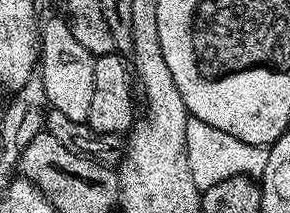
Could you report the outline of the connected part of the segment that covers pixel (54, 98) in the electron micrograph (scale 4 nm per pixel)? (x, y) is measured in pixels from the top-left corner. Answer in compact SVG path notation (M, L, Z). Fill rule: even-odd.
M53 16L39 28L41 51L39 75L47 94L49 108L64 113L77 123L86 123L91 110L91 93L95 90L95 57L71 34L69 21Z

